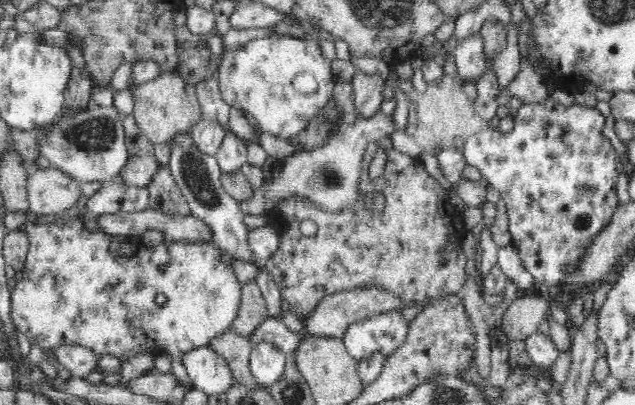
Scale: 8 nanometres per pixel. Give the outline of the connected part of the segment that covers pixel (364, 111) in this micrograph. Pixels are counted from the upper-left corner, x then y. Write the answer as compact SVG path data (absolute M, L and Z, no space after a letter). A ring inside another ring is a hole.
M356 72L352 80L354 104L362 118L372 117L380 111L384 102L386 80L373 77L372 74Z

